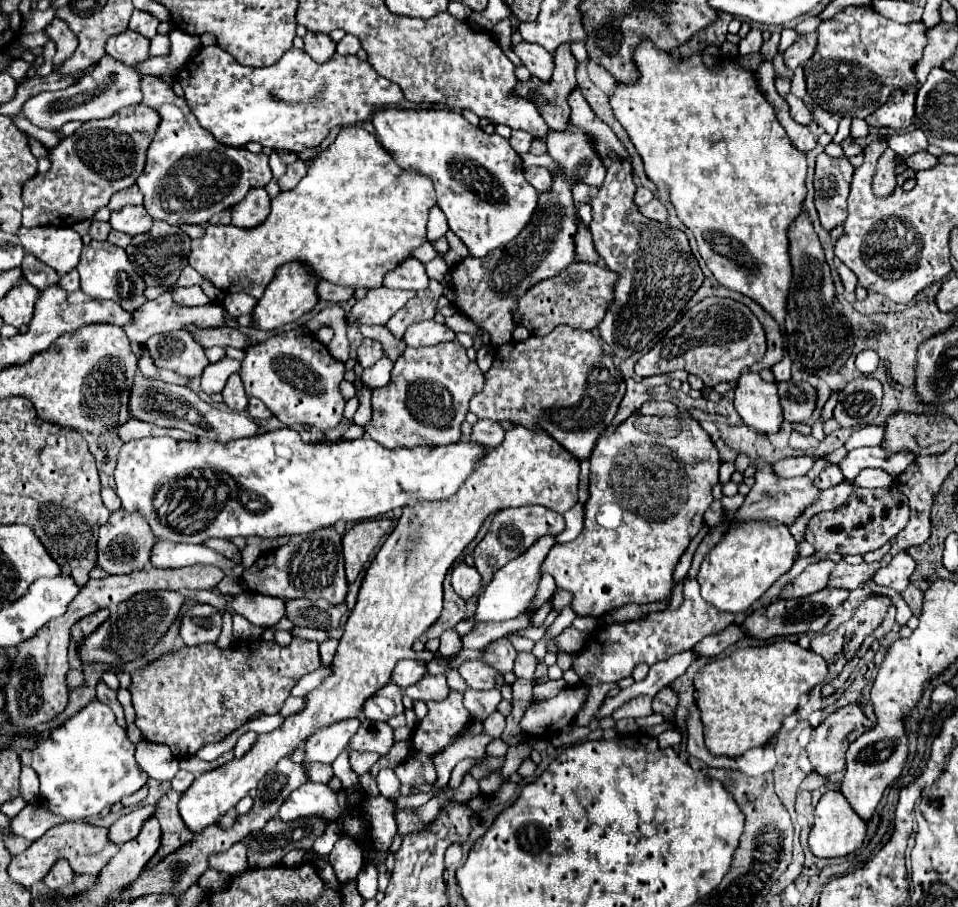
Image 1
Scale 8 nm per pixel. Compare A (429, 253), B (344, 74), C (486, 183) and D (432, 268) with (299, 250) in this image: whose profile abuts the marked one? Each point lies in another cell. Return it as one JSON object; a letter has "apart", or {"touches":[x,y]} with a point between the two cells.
{"A":{"touches":[417,248]},"B":{"touches":[349,126]},"C":{"touches":[408,169]},"D":"apart"}

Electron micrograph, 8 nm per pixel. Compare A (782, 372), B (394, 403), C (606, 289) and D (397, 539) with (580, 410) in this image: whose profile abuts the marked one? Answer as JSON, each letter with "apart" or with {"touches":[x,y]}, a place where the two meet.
{"A":"apart","B":{"touches":[476,393]},"C":{"touches":[560,325]},"D":{"touches":[551,435]}}

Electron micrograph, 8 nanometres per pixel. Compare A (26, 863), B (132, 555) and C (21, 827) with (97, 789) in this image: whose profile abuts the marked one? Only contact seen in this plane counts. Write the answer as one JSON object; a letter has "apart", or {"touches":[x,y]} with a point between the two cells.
{"A":{"touches":[77,820]},"B":"apart","C":{"touches":[51,812]}}

